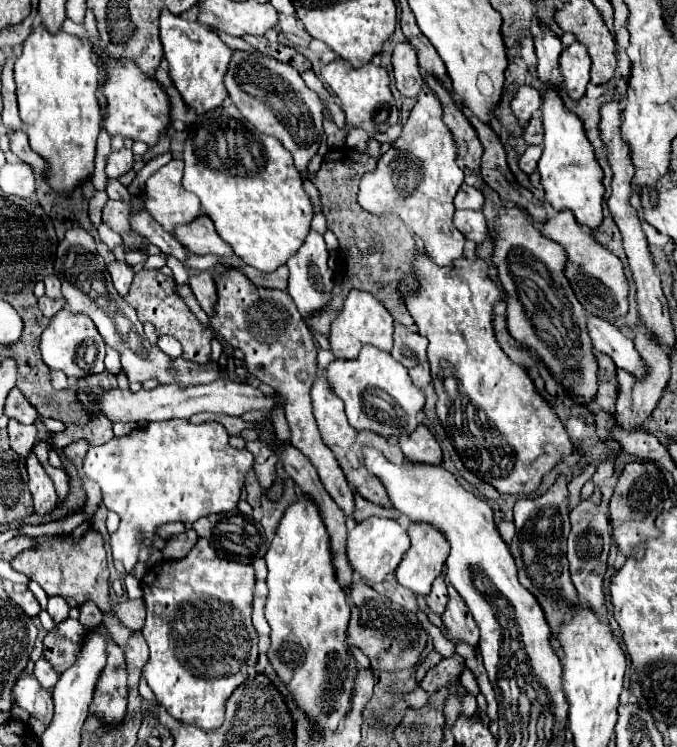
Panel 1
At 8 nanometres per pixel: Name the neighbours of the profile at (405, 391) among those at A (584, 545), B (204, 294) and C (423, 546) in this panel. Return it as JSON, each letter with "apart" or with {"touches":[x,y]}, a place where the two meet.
{"A":"apart","B":"apart","C":"apart"}

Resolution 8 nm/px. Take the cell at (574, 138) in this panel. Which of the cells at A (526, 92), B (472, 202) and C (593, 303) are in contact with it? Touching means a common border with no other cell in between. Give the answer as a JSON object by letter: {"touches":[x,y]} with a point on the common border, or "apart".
{"A":{"touches":[541,101]},"B":"apart","C":{"touches":[576,219]}}

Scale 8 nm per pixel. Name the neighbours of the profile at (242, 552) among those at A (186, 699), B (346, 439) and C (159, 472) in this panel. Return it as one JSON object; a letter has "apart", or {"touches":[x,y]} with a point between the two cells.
{"A":{"touches":[220,555]},"B":"apart","C":{"touches":[211,514]}}

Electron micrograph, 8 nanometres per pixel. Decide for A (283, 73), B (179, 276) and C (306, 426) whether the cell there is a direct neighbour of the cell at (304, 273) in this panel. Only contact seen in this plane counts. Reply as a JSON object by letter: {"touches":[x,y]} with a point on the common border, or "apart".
{"A":{"touches":[316,231]},"B":"apart","C":{"touches":[296,306]}}

